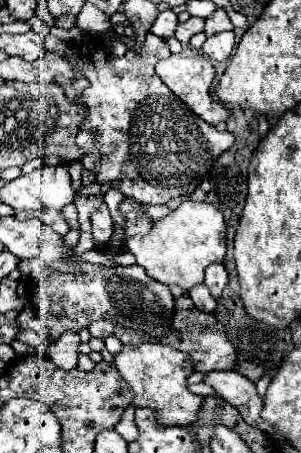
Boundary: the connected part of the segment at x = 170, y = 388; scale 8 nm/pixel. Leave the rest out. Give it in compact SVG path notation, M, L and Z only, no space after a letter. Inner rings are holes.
M148 341L140 347L124 345L122 353L114 357L116 369L122 373L124 381L134 391L134 405L136 407L150 407L158 413L158 421L162 425L190 425L196 421L196 413L204 403L204 397L194 395L186 387L188 375L194 373L194 365L190 355L176 351L174 347Z

